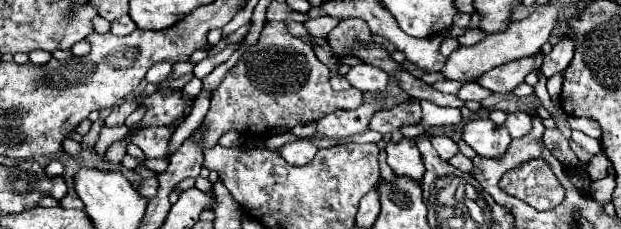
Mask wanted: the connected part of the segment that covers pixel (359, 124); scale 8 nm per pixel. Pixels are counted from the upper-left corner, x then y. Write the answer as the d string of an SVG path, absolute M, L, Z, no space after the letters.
M364 101L354 111L336 111L318 121L316 137L348 137L368 129L370 117L378 111L378 105Z

